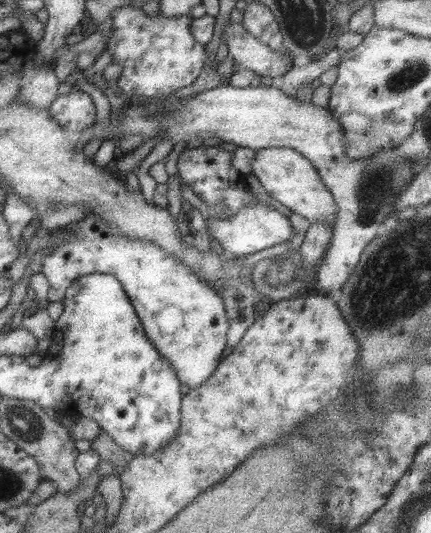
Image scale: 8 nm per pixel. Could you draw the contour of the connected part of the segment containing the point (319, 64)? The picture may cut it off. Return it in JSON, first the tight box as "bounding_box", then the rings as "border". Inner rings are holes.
{"bounding_box":[279,47,339,97],"border":[[[334,47],[308,64],[301,65],[297,63],[292,65],[292,69],[289,69],[282,75],[282,85],[279,88],[288,97],[295,97],[296,90],[303,83],[310,84],[311,81],[317,79],[324,71],[334,67],[333,65],[337,65],[338,62],[339,51]]]}

